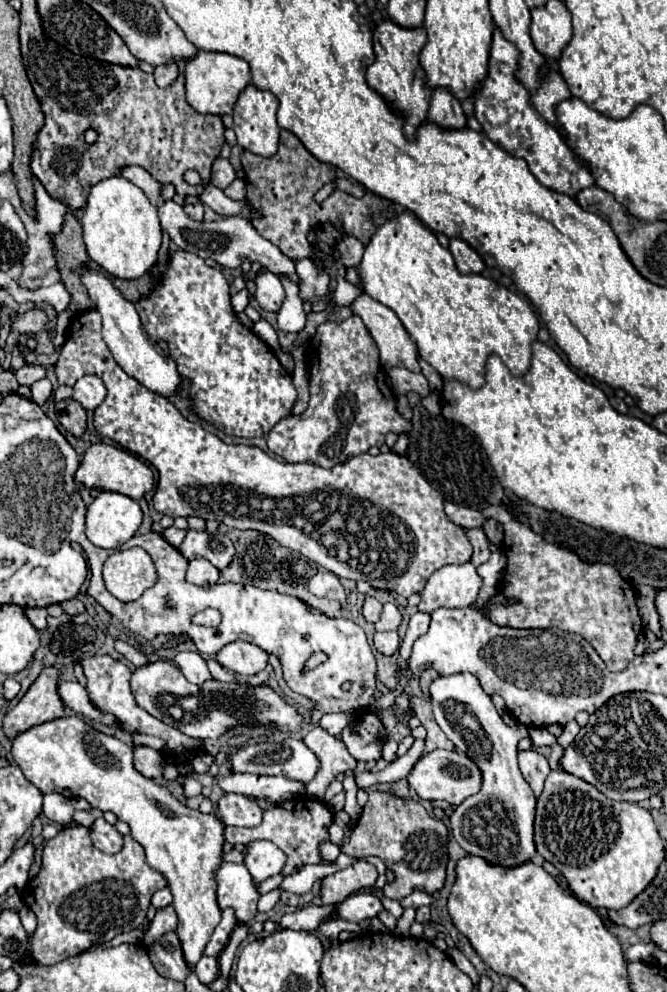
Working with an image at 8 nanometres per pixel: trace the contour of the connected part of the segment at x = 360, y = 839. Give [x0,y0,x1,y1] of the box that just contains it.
[341,790,449,900]

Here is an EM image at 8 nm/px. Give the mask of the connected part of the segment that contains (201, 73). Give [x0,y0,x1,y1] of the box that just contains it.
[185,50,251,114]

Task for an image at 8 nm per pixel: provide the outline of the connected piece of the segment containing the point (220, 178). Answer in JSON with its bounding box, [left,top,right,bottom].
[211,158,235,190]

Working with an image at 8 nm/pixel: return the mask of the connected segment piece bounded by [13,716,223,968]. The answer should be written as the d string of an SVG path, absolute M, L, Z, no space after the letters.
M63 716L29 728L13 740L13 758L25 778L43 794L59 792L67 798L85 798L101 812L113 812L127 822L133 840L137 840L147 856L147 864L159 870L173 892L173 908L177 910L177 936L183 958L195 968L203 956L203 948L211 940L211 932L221 920L215 896L215 870L221 864L223 824L215 814L201 814L181 804L163 784L145 778L133 766L133 750L95 728L79 716Z

